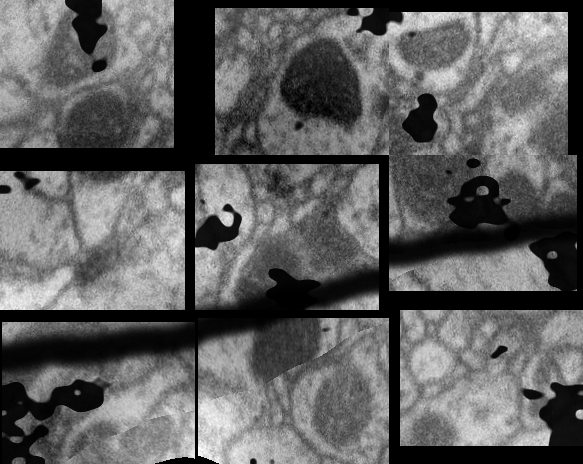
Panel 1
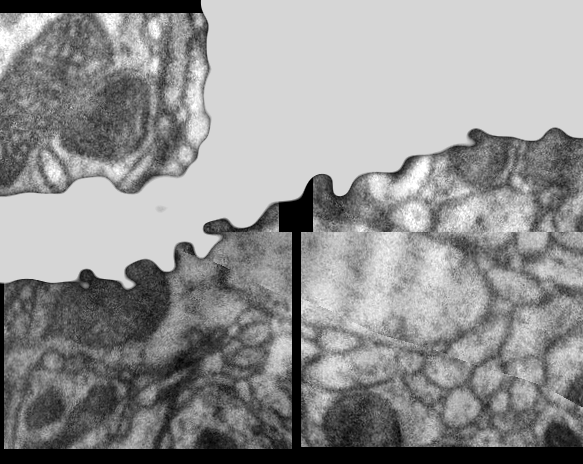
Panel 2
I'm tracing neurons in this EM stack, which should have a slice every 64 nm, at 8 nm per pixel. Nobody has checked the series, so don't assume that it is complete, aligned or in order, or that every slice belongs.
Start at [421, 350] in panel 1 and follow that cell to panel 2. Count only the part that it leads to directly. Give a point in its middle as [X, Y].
[460, 408]

